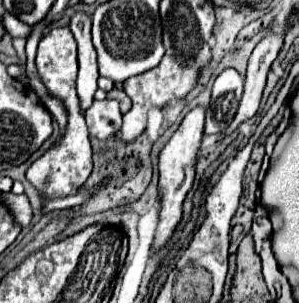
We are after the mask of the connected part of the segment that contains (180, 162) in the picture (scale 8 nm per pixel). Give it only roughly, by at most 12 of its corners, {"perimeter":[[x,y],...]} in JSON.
{"perimeter":[[193,107],[159,155],[161,249],[193,187],[205,109]]}

